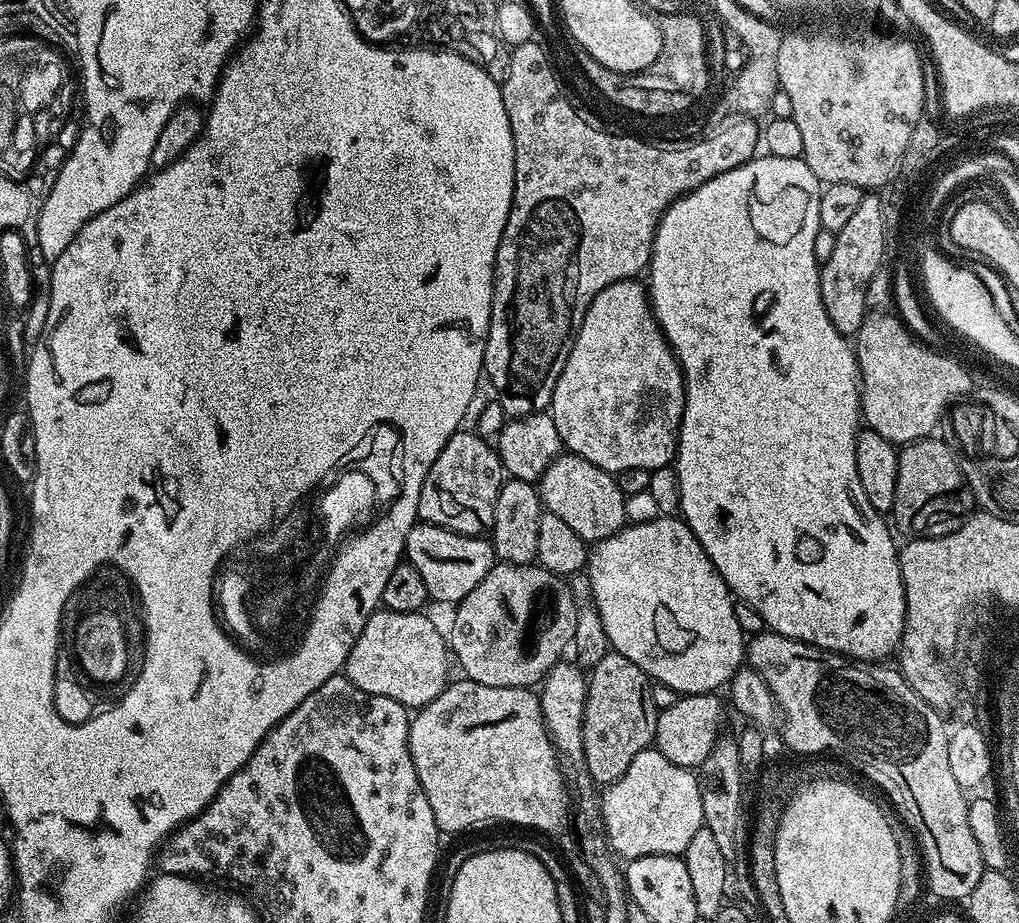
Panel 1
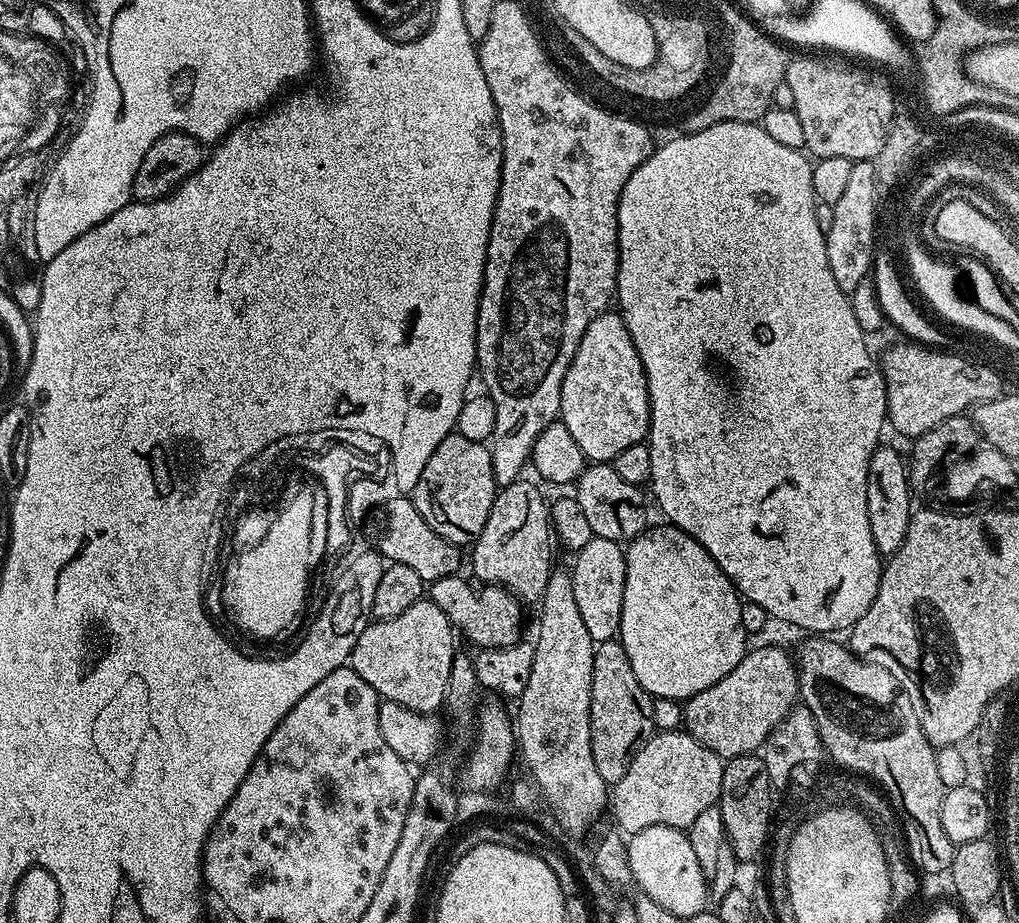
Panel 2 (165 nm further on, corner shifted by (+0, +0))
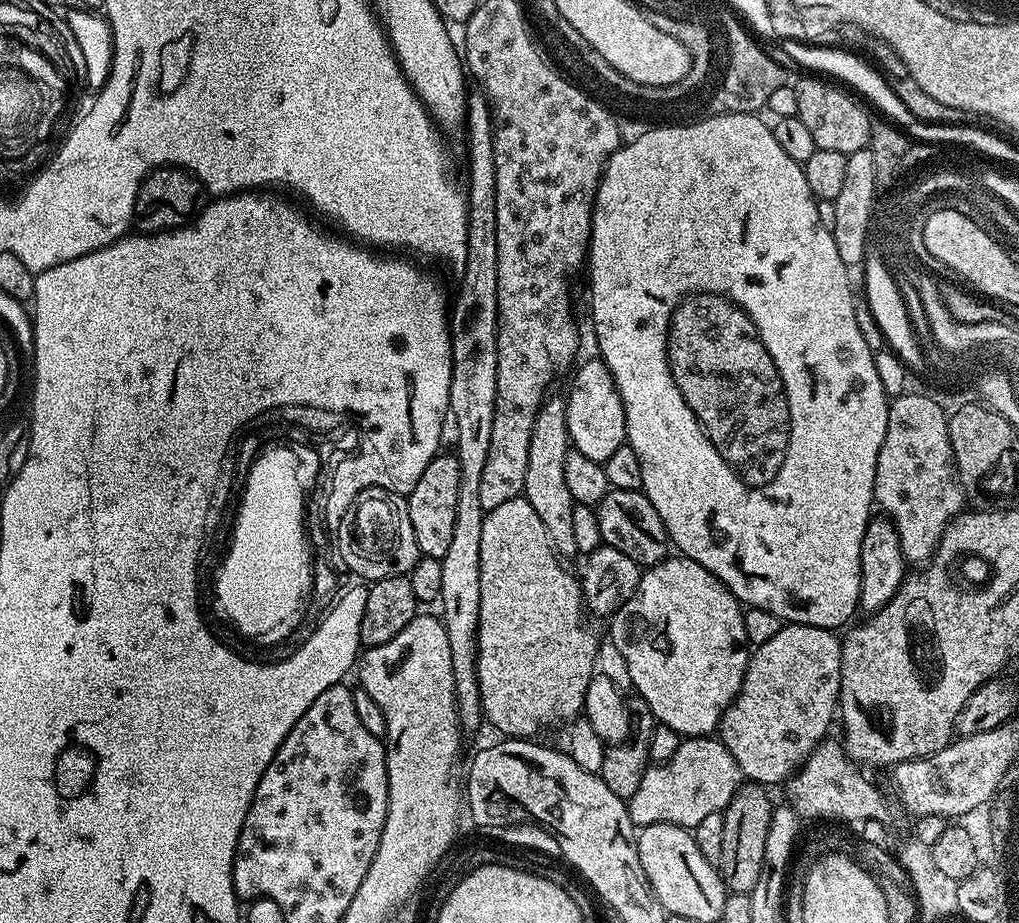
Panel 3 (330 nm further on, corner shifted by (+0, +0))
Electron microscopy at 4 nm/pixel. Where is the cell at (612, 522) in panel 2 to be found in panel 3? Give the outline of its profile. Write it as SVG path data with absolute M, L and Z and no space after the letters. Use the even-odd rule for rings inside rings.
M609 490L596 508L596 517L603 543L614 550L622 550L622 554L626 554L626 558L630 558L635 564L651 566L668 559L668 531L662 518L658 518L658 510L654 510L643 491Z

